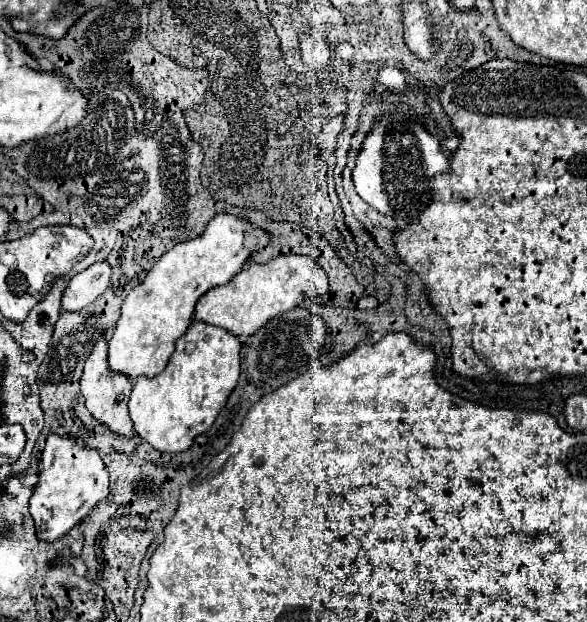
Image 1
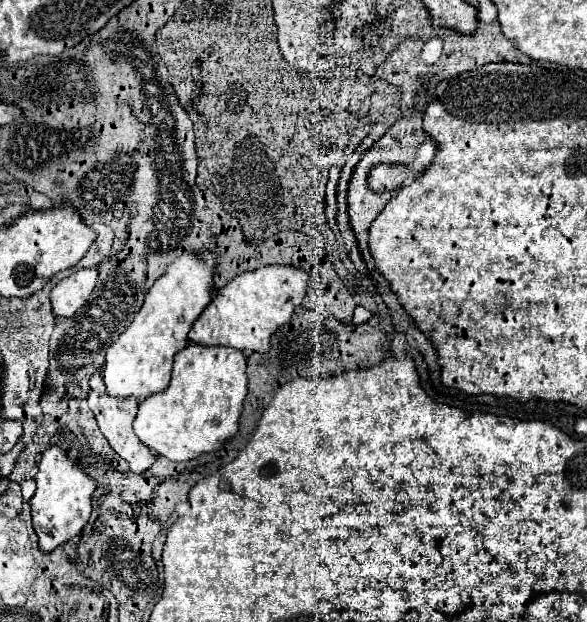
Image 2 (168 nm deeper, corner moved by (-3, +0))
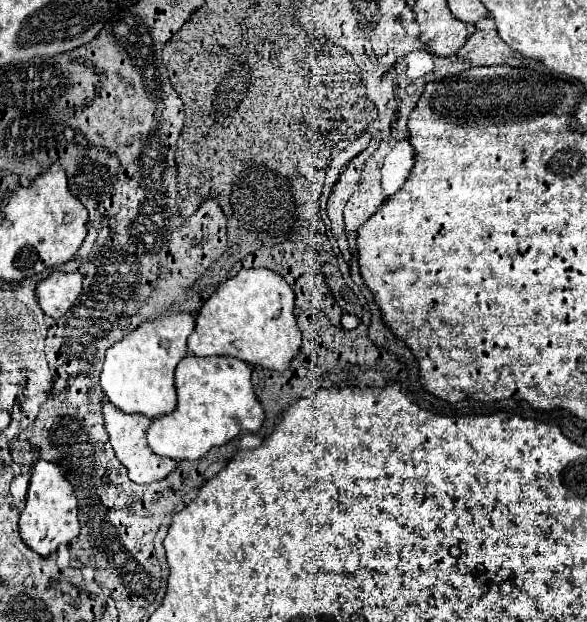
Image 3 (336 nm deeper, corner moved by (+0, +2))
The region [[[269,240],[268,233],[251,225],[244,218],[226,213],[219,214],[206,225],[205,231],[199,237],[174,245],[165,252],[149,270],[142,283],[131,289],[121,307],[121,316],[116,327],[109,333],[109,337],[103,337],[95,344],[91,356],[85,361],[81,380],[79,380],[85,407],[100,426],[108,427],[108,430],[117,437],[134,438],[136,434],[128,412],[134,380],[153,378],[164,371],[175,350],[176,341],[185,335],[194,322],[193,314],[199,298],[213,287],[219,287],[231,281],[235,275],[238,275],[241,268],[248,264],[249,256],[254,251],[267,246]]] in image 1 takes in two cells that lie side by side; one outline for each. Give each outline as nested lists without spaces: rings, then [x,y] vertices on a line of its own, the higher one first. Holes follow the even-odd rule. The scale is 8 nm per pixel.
[[[222,213],[206,225],[205,231],[199,237],[174,245],[165,252],[149,270],[142,283],[133,287],[126,295],[121,307],[121,316],[114,330],[107,337],[108,370],[112,374],[121,374],[124,378],[132,380],[153,378],[162,373],[175,350],[176,341],[185,335],[194,322],[193,314],[199,298],[213,287],[219,287],[231,281],[235,275],[238,275],[241,268],[248,264],[249,256],[254,251],[267,246],[269,240],[268,233],[251,225],[244,218]]]
[[[103,337],[95,344],[91,356],[85,361],[81,380],[79,380],[80,392],[83,395],[86,409],[91,413],[92,418],[99,422],[100,426],[108,427],[108,430],[117,437],[134,438],[136,434],[128,412],[128,402],[134,380],[124,378],[121,374],[112,374],[108,370],[107,356],[107,337]]]

